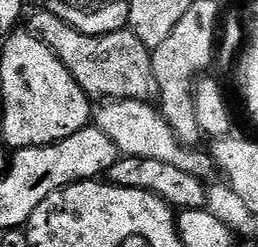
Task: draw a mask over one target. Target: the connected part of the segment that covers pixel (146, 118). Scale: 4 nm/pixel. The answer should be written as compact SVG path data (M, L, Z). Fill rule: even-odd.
M106 100L102 104L105 106L96 110L95 124L103 131L103 135L107 135L107 139L111 139L111 143L115 143L118 154L139 159L155 159L158 163L171 163L171 167L179 167L179 171L187 171L187 175L208 178L208 173L212 174L215 169L212 156L208 152L200 153L200 148L184 145L175 135L175 131L171 131L160 108L156 104L149 104L148 100Z

